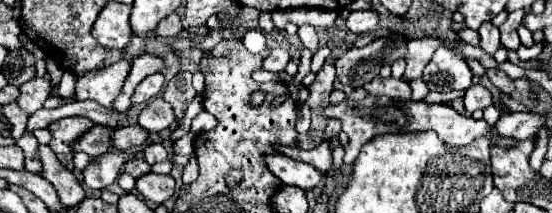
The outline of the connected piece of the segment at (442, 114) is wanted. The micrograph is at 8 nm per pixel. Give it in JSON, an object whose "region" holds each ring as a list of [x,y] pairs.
{"region":[[[366,95],[362,101],[352,101],[346,99],[338,105],[326,105],[324,107],[324,117],[328,119],[338,119],[342,121],[342,131],[348,135],[348,145],[344,145],[344,163],[350,165],[360,153],[360,147],[370,141],[376,135],[384,133],[420,133],[420,131],[436,131],[440,141],[452,147],[462,147],[472,143],[476,137],[484,133],[492,133],[492,127],[484,119],[474,121],[472,117],[460,115],[454,107],[450,105],[434,105],[434,103],[414,103],[414,101],[396,101],[390,97],[376,97],[376,95]]]}

